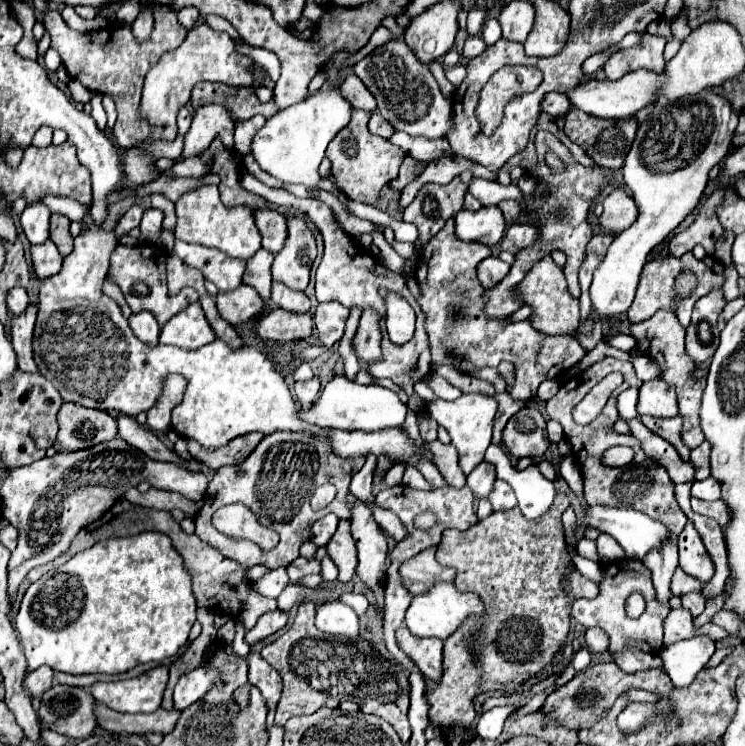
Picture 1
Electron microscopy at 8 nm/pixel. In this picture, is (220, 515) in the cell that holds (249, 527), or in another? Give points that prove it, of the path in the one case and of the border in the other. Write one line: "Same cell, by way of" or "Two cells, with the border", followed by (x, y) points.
Same cell, by way of (244, 534)

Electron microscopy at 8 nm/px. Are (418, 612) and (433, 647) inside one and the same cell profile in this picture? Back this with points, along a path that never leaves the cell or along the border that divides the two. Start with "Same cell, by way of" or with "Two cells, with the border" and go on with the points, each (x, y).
Two cells, with the border (404, 625), (406, 625), (406, 627), (415, 636), (418, 636), (419, 638), (440, 638), (444, 641)

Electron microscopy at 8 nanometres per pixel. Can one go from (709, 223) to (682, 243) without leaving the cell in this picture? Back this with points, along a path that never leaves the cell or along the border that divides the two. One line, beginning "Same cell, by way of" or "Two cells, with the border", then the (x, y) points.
Same cell, by way of (694, 231)

